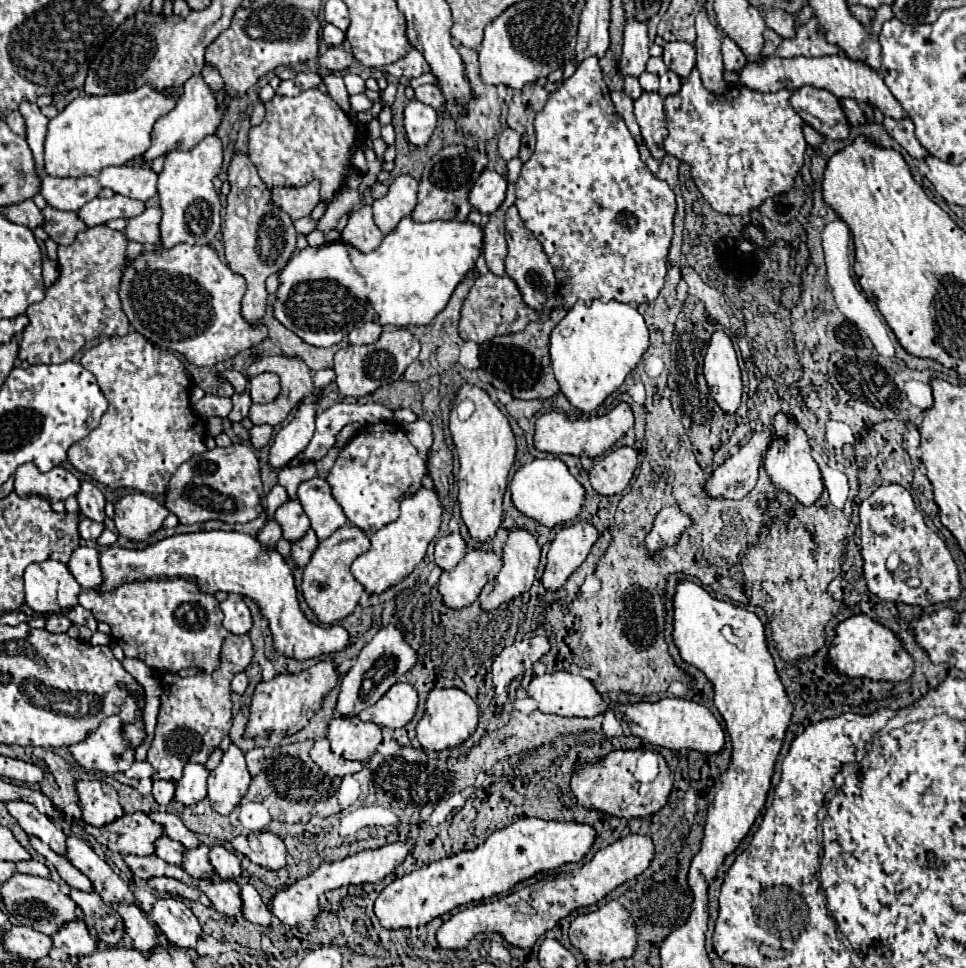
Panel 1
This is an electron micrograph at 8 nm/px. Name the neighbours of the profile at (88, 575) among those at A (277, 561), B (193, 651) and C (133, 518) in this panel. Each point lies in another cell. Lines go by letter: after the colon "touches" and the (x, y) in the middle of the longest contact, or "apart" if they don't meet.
A: touches (100, 571)
B: touches (89, 589)
C: apart

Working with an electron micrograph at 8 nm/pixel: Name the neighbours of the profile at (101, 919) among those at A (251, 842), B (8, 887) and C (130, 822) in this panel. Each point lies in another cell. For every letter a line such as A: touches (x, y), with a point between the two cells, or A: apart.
A: apart
B: touches (75, 902)
C: apart

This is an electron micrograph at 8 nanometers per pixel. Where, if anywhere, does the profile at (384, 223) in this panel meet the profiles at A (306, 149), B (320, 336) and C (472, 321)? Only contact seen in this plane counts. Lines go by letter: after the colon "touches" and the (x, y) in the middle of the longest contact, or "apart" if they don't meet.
A: apart
B: touches (397, 225)
C: apart

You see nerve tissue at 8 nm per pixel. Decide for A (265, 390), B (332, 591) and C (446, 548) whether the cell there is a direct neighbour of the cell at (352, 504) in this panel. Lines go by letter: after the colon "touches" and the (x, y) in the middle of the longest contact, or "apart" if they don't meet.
A: apart
B: touches (359, 527)
C: apart

